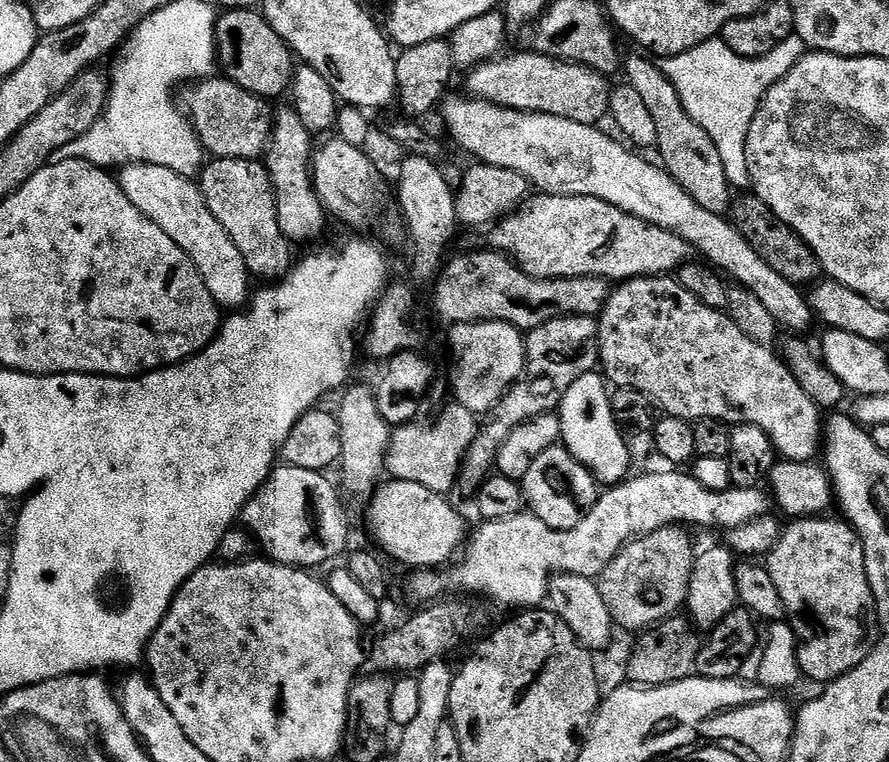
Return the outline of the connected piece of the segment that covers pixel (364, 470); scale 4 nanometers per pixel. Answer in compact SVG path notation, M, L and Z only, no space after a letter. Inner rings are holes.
M349 387L339 397L339 399L341 398L338 415L342 426L342 454L338 471L340 471L341 478L344 479L343 491L349 497L352 495L368 498L386 476L384 459L388 453L390 425L384 421L382 414L378 414L376 393L371 387L351 388Z

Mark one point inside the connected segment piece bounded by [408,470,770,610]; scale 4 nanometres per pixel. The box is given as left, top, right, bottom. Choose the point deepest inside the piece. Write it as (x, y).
(510, 561)

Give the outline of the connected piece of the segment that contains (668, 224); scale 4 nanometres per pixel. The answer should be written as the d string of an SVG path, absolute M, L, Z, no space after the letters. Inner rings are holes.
M467 94L451 96L449 95L442 104L444 124L448 127L449 134L456 139L457 146L462 151L469 152L473 161L514 170L522 174L522 178L526 178L529 185L541 193L550 196L598 198L602 202L610 202L610 206L618 206L618 210L634 218L642 218L642 222L650 222L662 230L670 230L670 234L678 234L678 238L691 244L697 253L701 252L705 256L701 257L711 267L719 270L725 277L733 276L736 279L733 281L739 287L754 293L758 297L758 302L762 302L762 306L766 306L766 310L774 314L776 323L781 329L804 334L807 328L814 324L812 308L808 304L805 293L794 282L782 278L778 270L762 262L762 257L750 247L750 242L746 242L746 238L738 234L731 219L710 214L710 210L702 210L702 206L698 206L698 202L694 202L694 198L690 198L690 194L686 194L686 190L682 190L682 186L670 173L665 172L659 163L651 164L650 161L643 160L640 157L643 155L639 151L633 150L615 135L612 137L599 132L601 129L595 124L570 122L570 118L554 118L554 114L510 110L485 100L475 99Z

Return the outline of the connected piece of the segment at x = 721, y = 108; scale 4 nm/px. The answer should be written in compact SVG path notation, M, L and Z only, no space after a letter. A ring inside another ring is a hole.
M793 34L762 58L742 58L734 54L723 40L713 38L694 46L689 52L666 56L659 61L662 74L666 74L674 90L678 90L678 98L682 106L686 106L686 114L690 114L690 118L710 134L714 146L718 146L726 178L733 189L744 190L752 183L746 166L746 134L750 134L750 122L754 122L760 101L770 86L781 80L805 55L806 46L802 38Z

